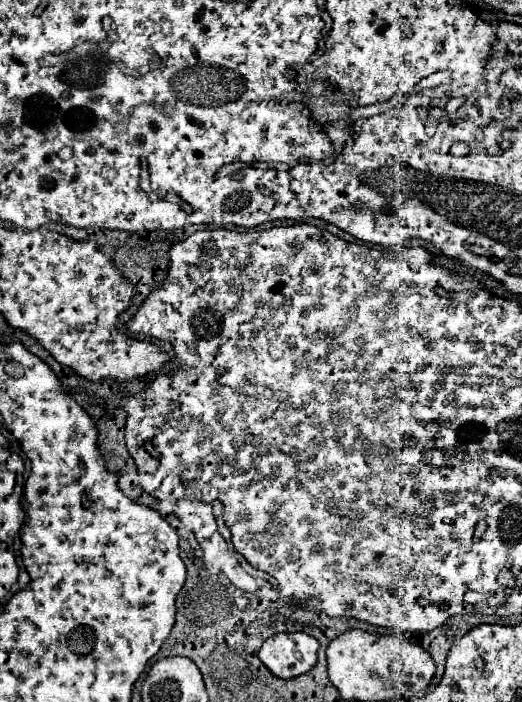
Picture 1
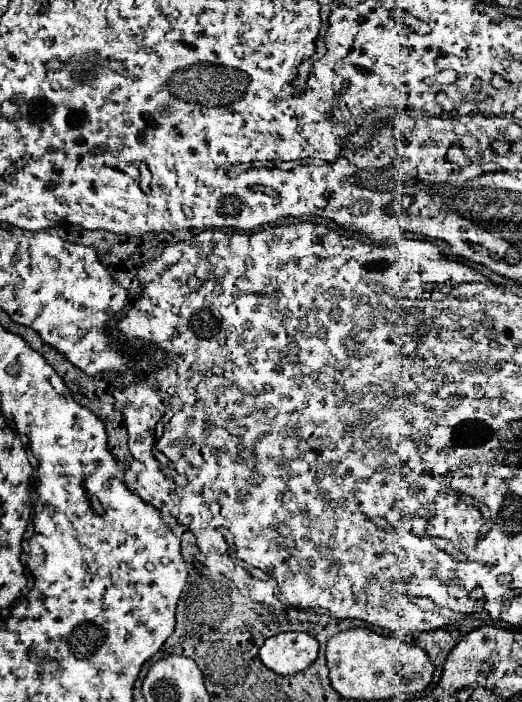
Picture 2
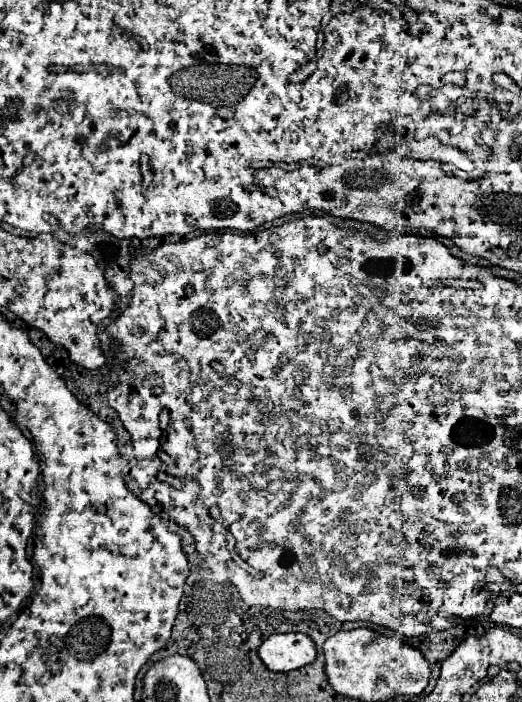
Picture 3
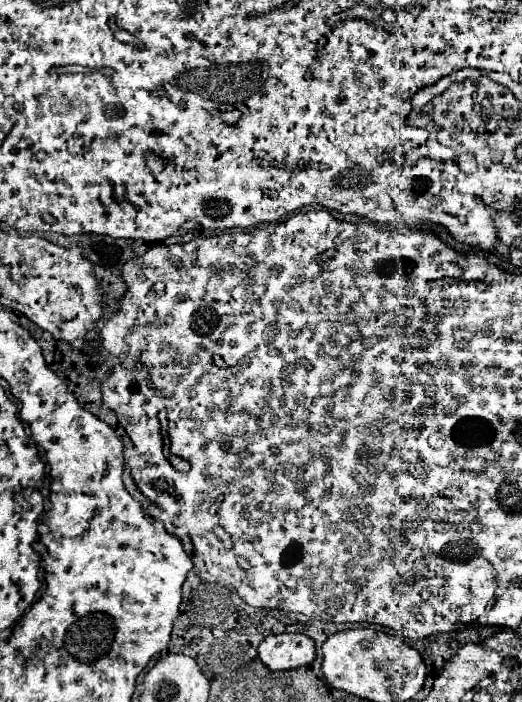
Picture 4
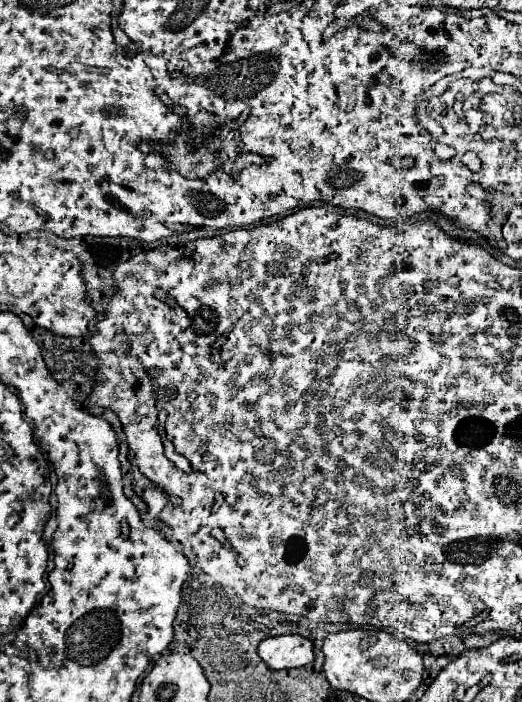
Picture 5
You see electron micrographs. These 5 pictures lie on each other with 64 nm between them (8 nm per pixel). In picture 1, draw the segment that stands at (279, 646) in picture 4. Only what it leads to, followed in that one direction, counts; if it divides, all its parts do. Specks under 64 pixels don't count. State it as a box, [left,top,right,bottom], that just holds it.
[258,632,320,680]

